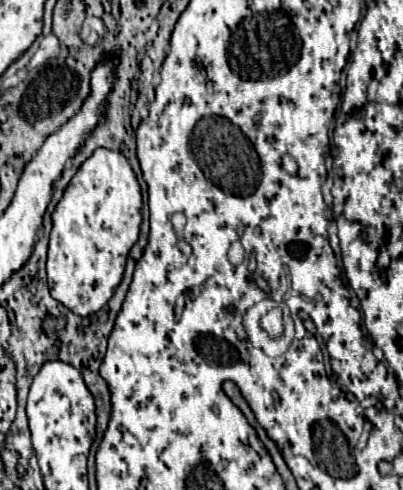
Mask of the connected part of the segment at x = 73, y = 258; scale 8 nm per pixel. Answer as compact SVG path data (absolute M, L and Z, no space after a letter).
M97 148L73 176L53 212L47 278L57 302L79 316L95 314L109 302L123 280L127 254L137 242L141 208L141 186L129 160L117 150Z

